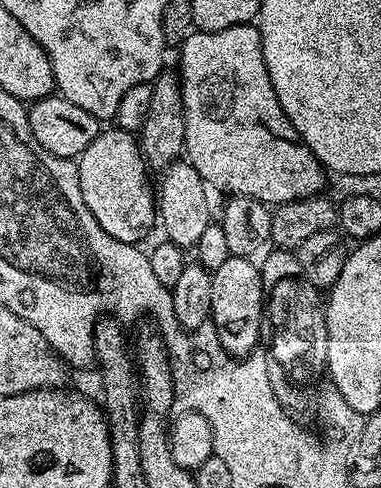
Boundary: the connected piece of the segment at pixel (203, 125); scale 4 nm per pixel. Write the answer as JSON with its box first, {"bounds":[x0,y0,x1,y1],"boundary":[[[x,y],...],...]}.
{"bounds":[176,24,328,207],"boundary":[[[257,24],[224,27],[224,31],[191,32],[177,53],[176,72],[184,103],[184,157],[211,190],[219,189],[230,197],[251,197],[271,207],[316,197],[325,190],[322,188],[328,178],[327,170],[323,169],[316,155],[312,155],[309,147],[299,140],[296,127],[292,127],[288,115],[284,115],[284,107],[280,107],[276,99],[264,63],[262,36]]]}

